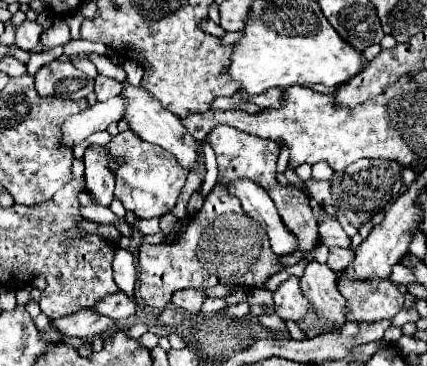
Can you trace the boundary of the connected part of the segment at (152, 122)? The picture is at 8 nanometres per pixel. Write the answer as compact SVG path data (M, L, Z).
M122 82L124 90L120 92L120 96L124 98L124 102L128 102L126 110L124 110L124 122L128 122L128 128L132 128L132 132L136 136L140 136L144 142L150 144L158 144L164 150L172 152L176 156L176 160L188 168L194 170L196 168L196 158L198 152L202 152L202 144L198 144L188 132L186 128L180 124L180 118L176 118L176 114L172 114L170 110L164 110L160 106L160 102L156 102L156 98L152 98L152 94L148 94L148 90L144 90L142 86L132 86L130 82Z

